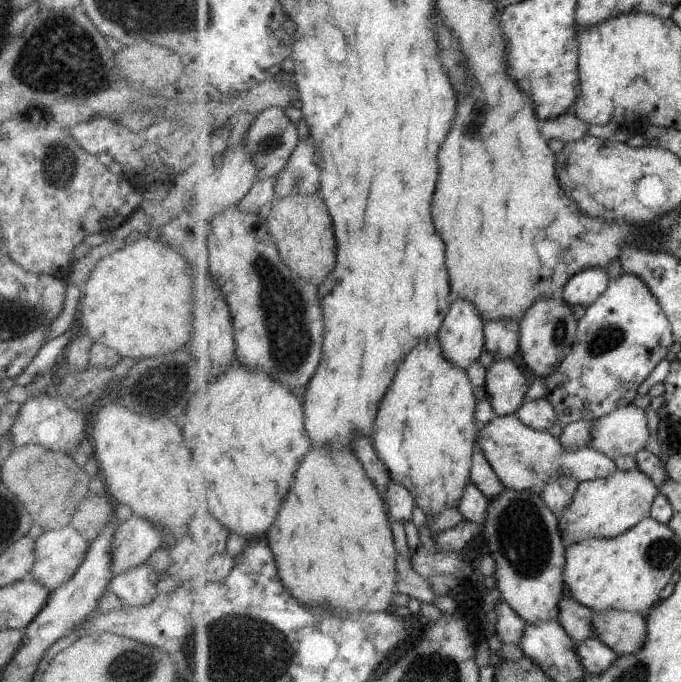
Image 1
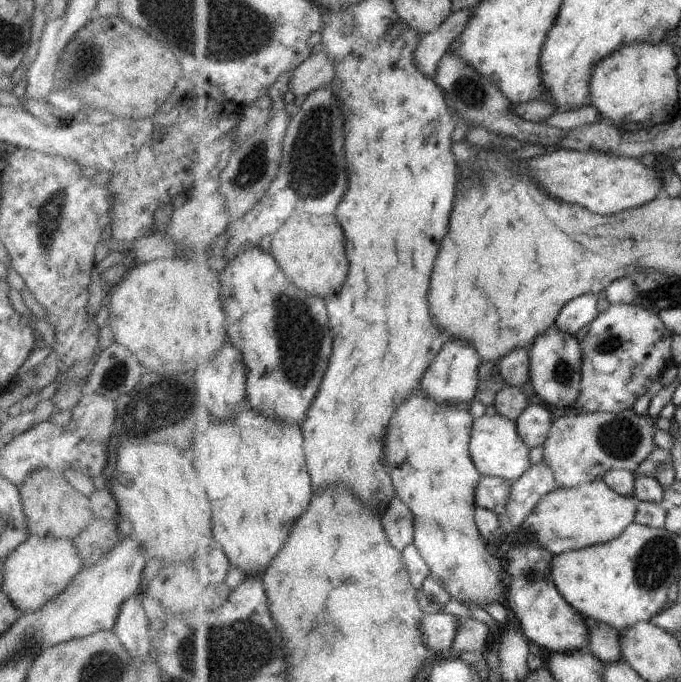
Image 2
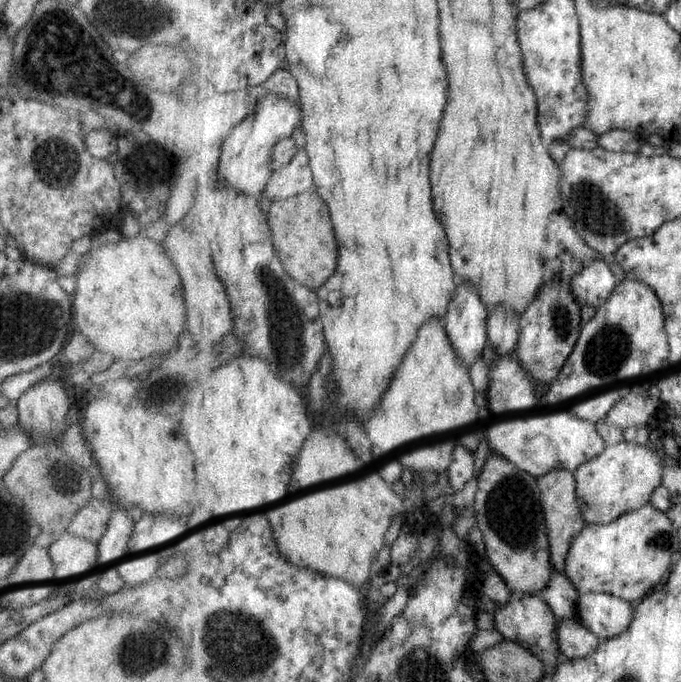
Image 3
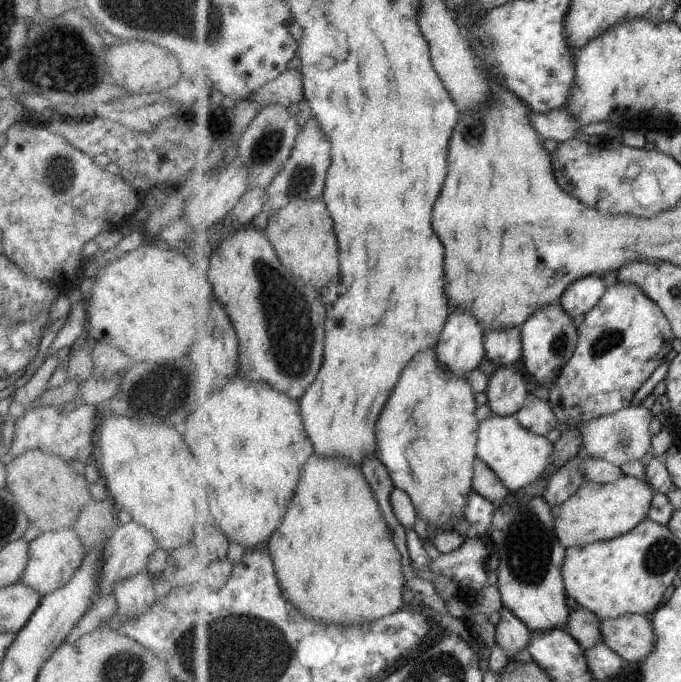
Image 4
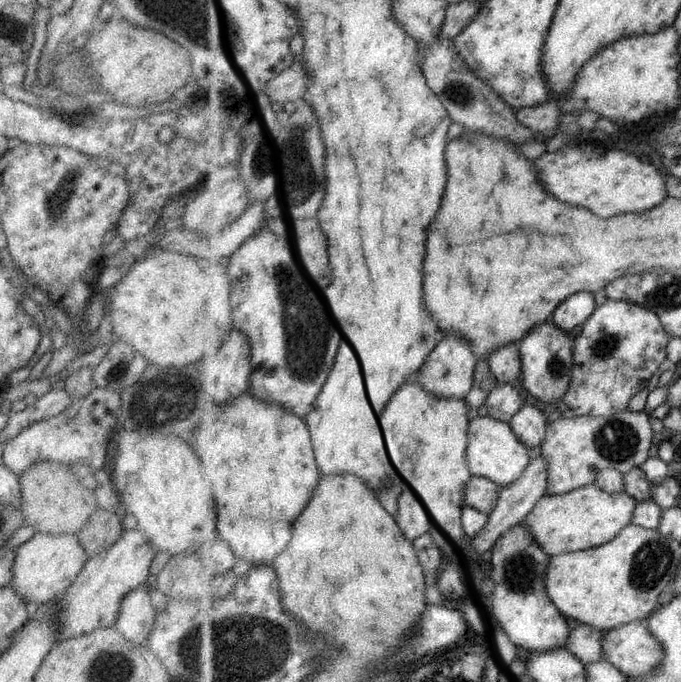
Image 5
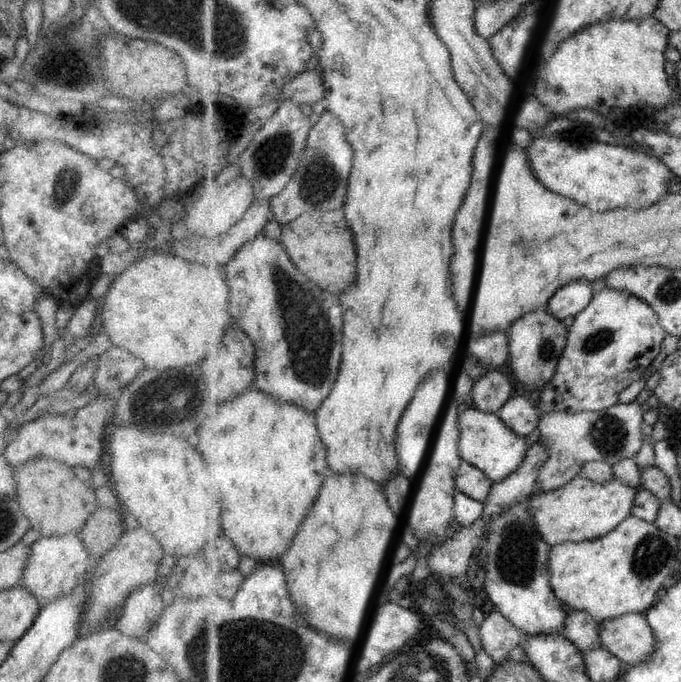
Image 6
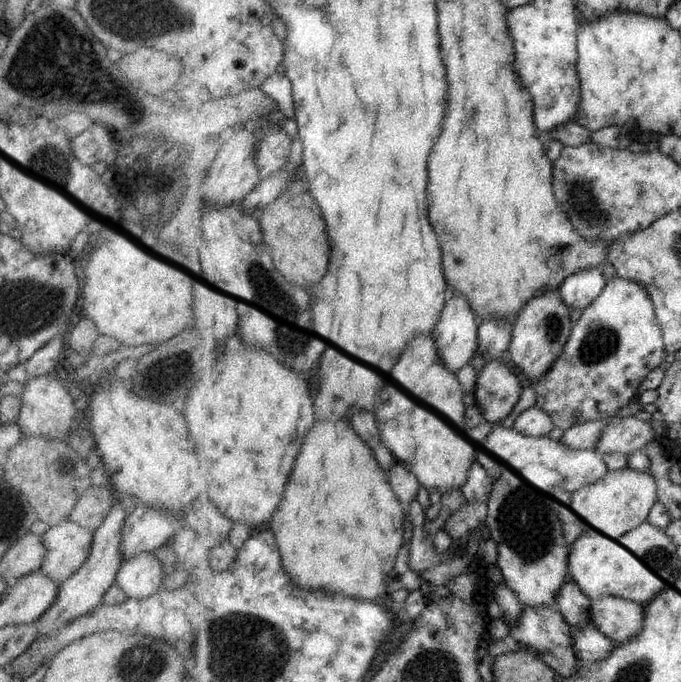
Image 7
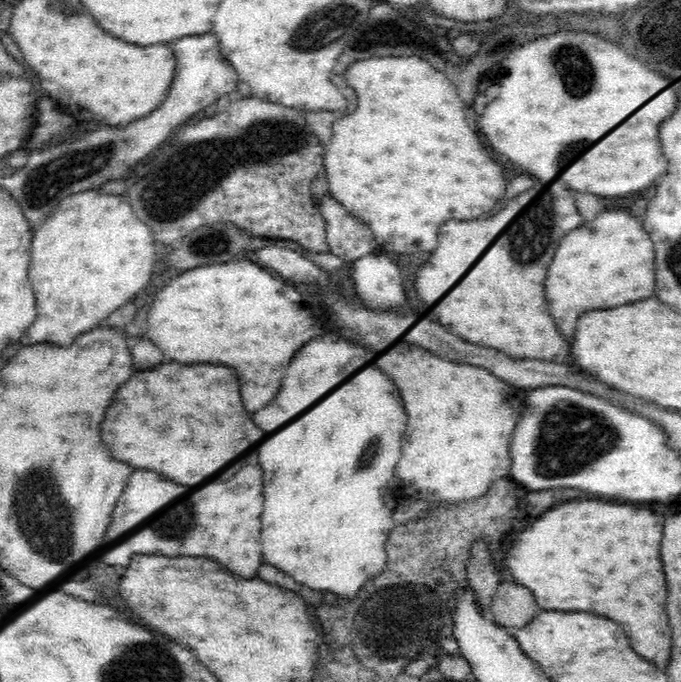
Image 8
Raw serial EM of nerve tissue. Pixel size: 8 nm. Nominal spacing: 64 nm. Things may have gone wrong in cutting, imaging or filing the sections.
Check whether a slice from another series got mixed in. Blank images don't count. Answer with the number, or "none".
8

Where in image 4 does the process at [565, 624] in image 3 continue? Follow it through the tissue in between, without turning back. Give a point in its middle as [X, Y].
[605, 664]

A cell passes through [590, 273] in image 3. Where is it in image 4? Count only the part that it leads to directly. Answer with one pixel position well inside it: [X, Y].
[588, 293]

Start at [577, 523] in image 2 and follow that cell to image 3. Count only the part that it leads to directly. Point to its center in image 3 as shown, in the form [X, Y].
[624, 479]

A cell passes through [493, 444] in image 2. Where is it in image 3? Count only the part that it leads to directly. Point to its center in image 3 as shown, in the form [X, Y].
[536, 438]

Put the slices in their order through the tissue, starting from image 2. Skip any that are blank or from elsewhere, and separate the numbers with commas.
2, 5, 6, 4, 1, 7, 3

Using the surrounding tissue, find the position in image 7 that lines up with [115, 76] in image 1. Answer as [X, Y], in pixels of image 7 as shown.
[111, 82]

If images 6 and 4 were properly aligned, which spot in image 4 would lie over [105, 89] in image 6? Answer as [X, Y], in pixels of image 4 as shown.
[101, 88]

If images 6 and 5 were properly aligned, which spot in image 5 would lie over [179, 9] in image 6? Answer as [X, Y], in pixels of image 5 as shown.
[185, 2]

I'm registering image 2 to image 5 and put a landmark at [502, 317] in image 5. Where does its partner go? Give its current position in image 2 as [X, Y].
[508, 314]

